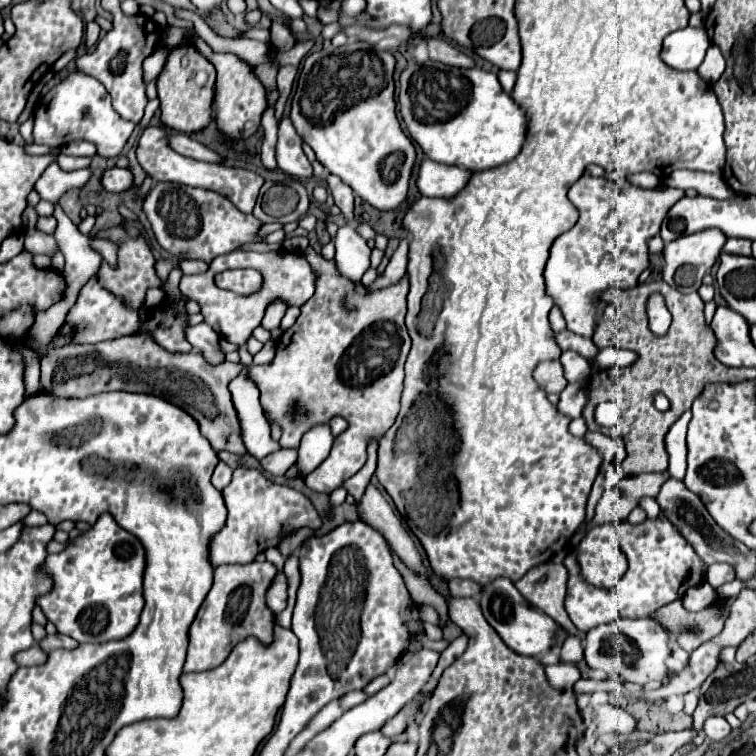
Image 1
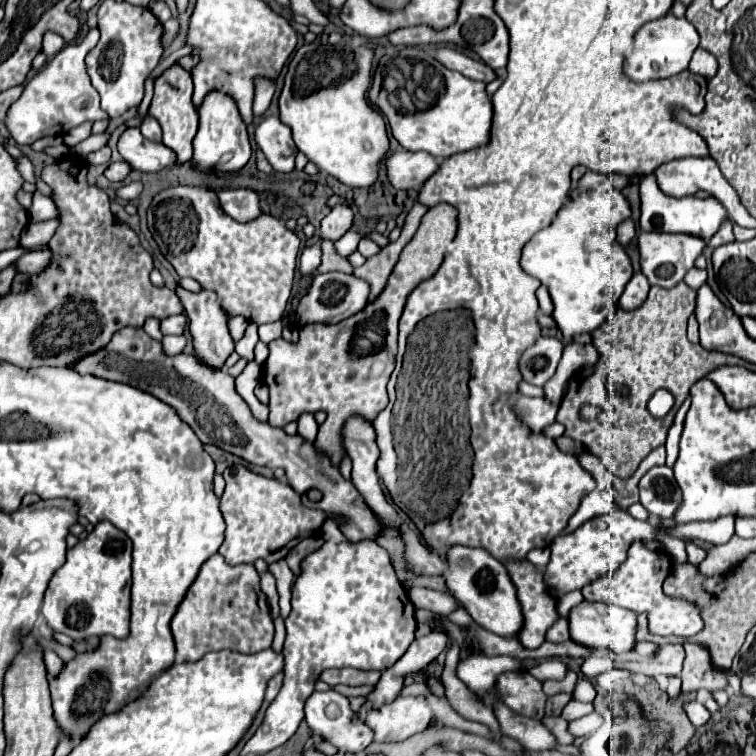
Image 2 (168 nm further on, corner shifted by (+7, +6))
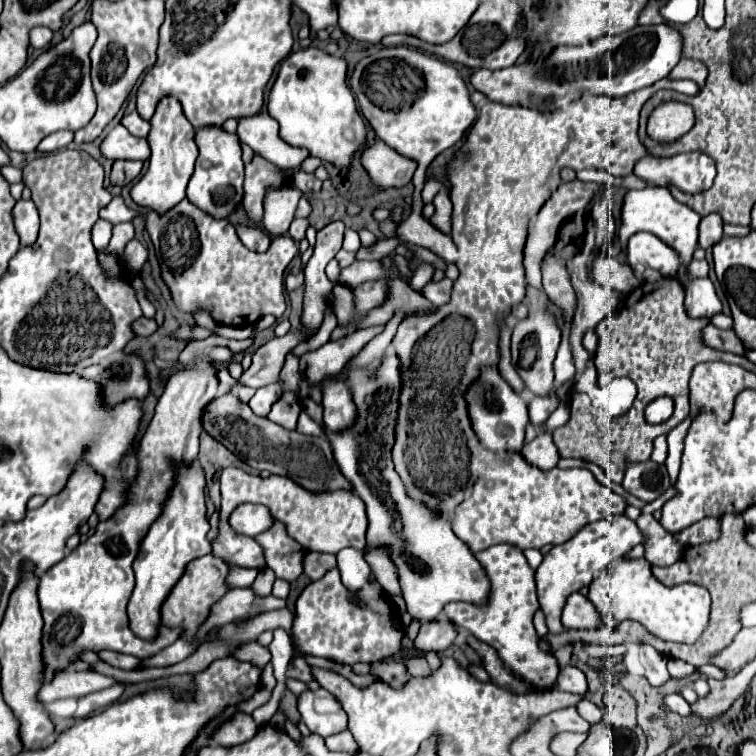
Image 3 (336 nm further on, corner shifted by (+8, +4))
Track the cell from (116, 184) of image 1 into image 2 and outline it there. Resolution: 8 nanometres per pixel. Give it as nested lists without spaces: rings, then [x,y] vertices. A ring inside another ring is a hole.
[[[112,162],[106,170],[104,170],[104,176],[110,180],[110,182],[122,182],[128,174],[132,172],[132,166],[128,166],[128,162]]]

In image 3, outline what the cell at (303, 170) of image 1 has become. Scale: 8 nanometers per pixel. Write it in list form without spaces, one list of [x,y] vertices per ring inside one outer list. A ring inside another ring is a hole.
[[[267,112],[241,118],[237,126],[237,136],[241,138],[241,142],[249,144],[261,158],[269,160],[281,170],[299,168],[299,164],[309,156],[309,152],[289,146],[279,136],[279,124]]]

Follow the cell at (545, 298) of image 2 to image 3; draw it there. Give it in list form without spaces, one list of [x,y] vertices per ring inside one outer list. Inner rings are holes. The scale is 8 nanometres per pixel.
[[[573,180],[573,182],[563,182],[555,192],[553,196],[545,202],[545,206],[537,212],[537,216],[533,218],[533,228],[531,228],[531,234],[527,238],[527,244],[525,244],[525,276],[527,276],[527,282],[531,286],[535,286],[537,290],[543,288],[541,284],[541,270],[539,270],[539,262],[541,262],[541,256],[543,252],[547,252],[553,242],[557,240],[557,230],[561,226],[561,222],[569,216],[573,216],[575,212],[579,212],[581,208],[587,208],[591,204],[591,200],[595,200],[599,194],[599,184],[593,184],[593,182],[581,182],[581,180]]]

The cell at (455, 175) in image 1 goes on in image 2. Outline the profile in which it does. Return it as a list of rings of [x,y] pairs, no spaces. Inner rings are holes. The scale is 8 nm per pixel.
[[[398,150],[386,158],[388,182],[398,190],[422,186],[438,168],[438,162],[426,152]]]

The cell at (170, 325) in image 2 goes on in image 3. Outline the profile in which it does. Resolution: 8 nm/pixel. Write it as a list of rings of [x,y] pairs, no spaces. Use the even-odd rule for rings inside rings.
[[[141,316],[141,320],[137,320],[137,324],[133,328],[137,328],[137,336],[151,336],[151,334],[157,332],[159,324],[155,320],[151,320],[151,318]]]

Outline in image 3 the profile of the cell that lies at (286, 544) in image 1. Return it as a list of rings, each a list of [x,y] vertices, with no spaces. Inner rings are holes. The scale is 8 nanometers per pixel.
[[[307,552],[303,558],[303,574],[317,580],[321,578],[329,568],[335,566],[335,554],[323,554],[323,552]]]

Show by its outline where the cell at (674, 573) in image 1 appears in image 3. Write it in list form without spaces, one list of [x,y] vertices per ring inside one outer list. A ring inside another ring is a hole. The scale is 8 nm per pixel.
[[[619,558],[607,566],[607,570],[589,584],[589,600],[611,620],[637,620],[645,626],[647,632],[661,640],[695,644],[703,630],[709,626],[711,598],[707,588],[697,584],[679,584],[667,588],[661,584],[647,560],[637,558]]]

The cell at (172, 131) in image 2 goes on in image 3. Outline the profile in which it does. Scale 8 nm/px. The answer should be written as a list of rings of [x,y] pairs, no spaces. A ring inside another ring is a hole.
[[[163,98],[157,104],[157,110],[151,118],[151,132],[149,132],[149,170],[147,174],[131,188],[131,198],[139,206],[147,206],[157,212],[165,212],[173,208],[181,198],[185,198],[187,182],[193,174],[193,166],[197,160],[197,146],[195,146],[195,128],[183,114],[181,102],[177,98]]]

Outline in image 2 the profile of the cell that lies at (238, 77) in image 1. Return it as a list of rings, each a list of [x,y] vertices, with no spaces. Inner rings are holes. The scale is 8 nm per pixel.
[[[216,90],[210,92],[204,100],[204,104],[198,110],[200,114],[200,126],[198,134],[194,138],[194,156],[192,166],[200,172],[208,170],[220,170],[220,172],[238,172],[252,156],[246,124],[238,114],[238,108],[232,98],[226,94],[218,94]]]

